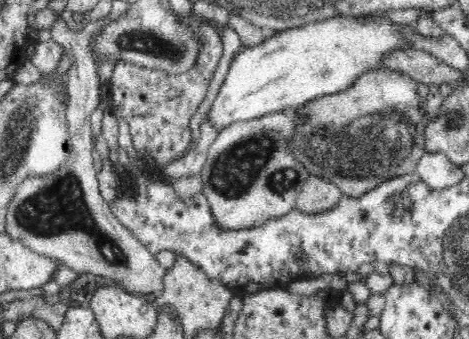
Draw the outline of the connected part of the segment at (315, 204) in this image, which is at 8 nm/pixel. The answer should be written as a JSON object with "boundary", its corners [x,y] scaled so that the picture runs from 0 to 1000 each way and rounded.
{"boundary":[[[659,516],[640,569],[629,614],[646,628],[693,628],[706,622],[729,584],[727,560],[704,534]]]}

